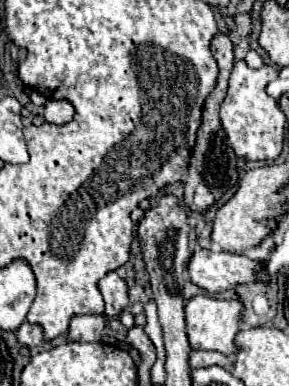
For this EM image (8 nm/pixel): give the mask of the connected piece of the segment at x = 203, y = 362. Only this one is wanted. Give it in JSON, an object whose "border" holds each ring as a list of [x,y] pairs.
{"border":[[[193,350],[191,358],[189,358],[191,368],[207,368],[207,366],[221,366],[227,368],[229,366],[229,358],[225,354],[219,352],[203,352],[203,350]]]}

